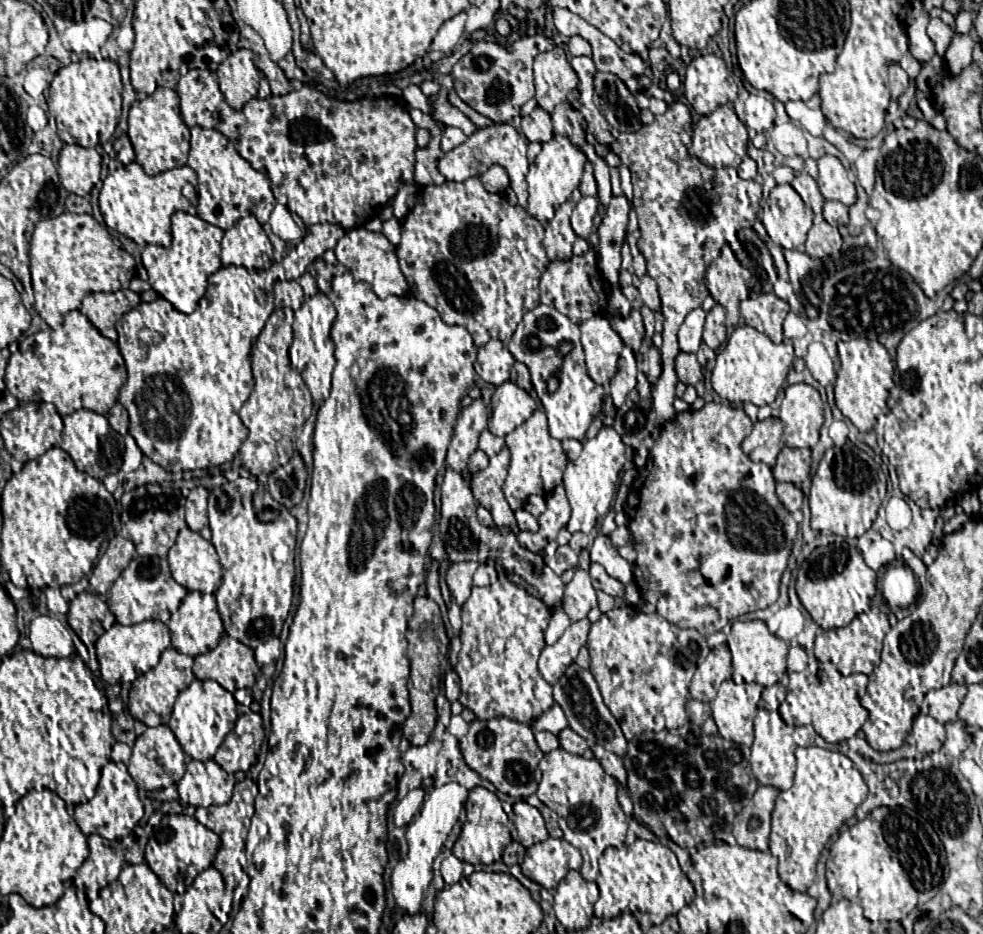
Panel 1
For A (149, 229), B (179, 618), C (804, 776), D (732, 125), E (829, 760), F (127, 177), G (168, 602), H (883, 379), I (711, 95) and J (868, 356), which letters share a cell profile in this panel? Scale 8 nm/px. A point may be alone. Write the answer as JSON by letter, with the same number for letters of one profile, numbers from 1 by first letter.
{"A":1,"B":2,"C":3,"D":4,"E":3,"F":1,"G":5,"H":6,"I":7,"J":6}

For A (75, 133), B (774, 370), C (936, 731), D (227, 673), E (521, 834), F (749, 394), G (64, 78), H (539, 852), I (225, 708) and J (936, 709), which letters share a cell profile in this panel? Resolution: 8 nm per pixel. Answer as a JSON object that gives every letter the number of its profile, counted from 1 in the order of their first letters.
{"A":1,"B":2,"C":3,"D":4,"E":5,"F":2,"G":1,"H":6,"I":7,"J":8}

